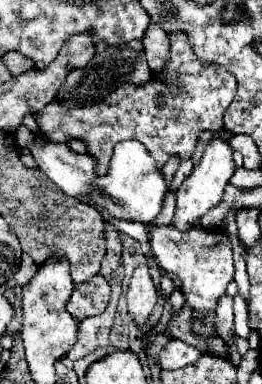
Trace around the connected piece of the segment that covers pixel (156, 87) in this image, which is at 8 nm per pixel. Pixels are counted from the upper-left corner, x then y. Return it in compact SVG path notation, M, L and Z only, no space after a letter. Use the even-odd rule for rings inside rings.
M172 33L170 35L170 59L166 63L166 67L152 77L152 81L148 81L142 87L134 87L134 85L122 85L116 91L112 91L100 105L94 107L86 107L86 109L74 109L68 111L64 107L60 107L58 103L48 103L42 111L34 113L40 129L44 131L44 135L50 141L56 143L68 143L72 139L80 139L88 145L88 153L92 157L98 159L98 173L104 175L108 171L108 163L112 157L112 147L118 141L124 139L138 139L140 143L146 145L146 149L154 155L158 167L168 161L170 155L180 155L182 159L192 157L196 143L198 143L198 135L202 131L220 131L224 129L224 111L226 107L232 103L236 95L236 79L232 77L232 73L228 73L226 69L218 67L218 65L202 65L198 61L198 57L194 55L194 51L188 45L188 39L184 33ZM162 95L162 105L158 105L156 97Z

